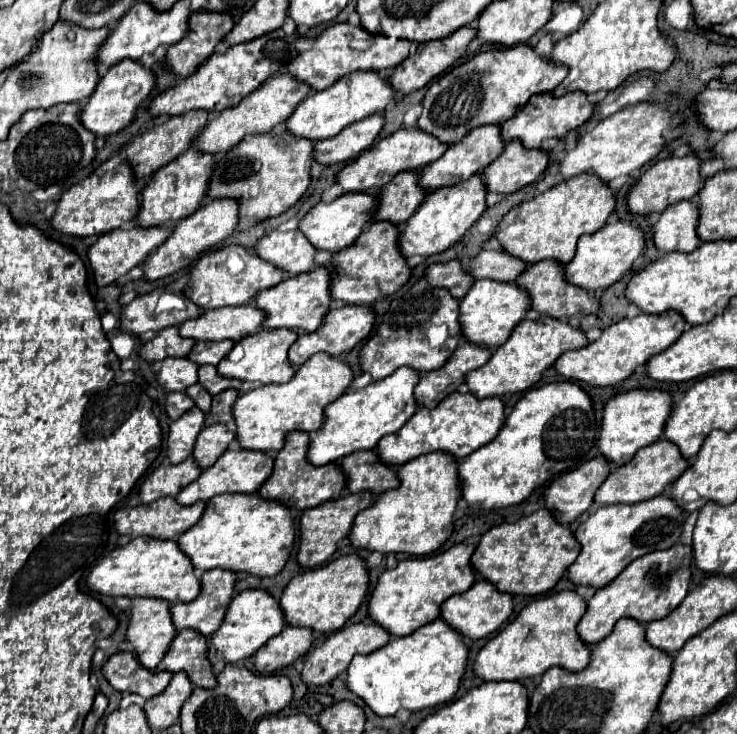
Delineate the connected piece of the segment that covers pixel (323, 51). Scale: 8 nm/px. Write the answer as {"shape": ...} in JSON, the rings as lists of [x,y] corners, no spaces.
{"shape":[[[337,23],[329,29],[325,29],[317,41],[315,47],[299,53],[289,65],[287,69],[303,83],[311,85],[315,91],[327,89],[329,85],[333,85],[333,81],[339,81],[339,77],[345,77],[353,71],[383,71],[383,69],[393,69],[395,65],[399,65],[411,51],[411,43],[405,39],[397,39],[393,41],[393,37],[385,37],[385,35],[369,35],[369,31],[365,31],[361,25],[349,25],[349,23]]]}

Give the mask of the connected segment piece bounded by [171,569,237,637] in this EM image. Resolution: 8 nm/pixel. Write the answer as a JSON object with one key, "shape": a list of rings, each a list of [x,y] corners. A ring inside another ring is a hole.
{"shape":[[[211,569],[203,573],[201,595],[191,603],[177,603],[171,607],[171,617],[181,629],[197,629],[205,637],[211,637],[225,619],[227,607],[233,599],[237,575],[225,573],[225,569]]]}

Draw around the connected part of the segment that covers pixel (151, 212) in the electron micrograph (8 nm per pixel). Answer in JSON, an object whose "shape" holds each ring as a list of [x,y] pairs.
{"shape":[[[189,147],[175,161],[161,167],[141,193],[141,209],[137,215],[137,223],[141,227],[179,223],[183,217],[195,213],[195,209],[201,207],[205,201],[205,181],[209,181],[209,169],[213,169],[213,157],[215,155],[201,153],[199,149]]]}

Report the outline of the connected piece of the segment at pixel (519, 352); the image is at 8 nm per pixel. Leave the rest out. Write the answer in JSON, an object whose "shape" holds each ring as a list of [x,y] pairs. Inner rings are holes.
{"shape":[[[541,315],[535,321],[525,319],[513,329],[511,337],[501,347],[497,347],[493,351],[491,359],[483,367],[467,373],[469,391],[473,395],[477,395],[479,399],[527,391],[529,387],[533,387],[543,377],[543,373],[547,369],[551,369],[555,365],[555,361],[565,351],[583,349],[587,343],[589,343],[589,339],[585,337],[585,333],[579,327],[573,327],[565,321],[553,319],[549,315]]]}

